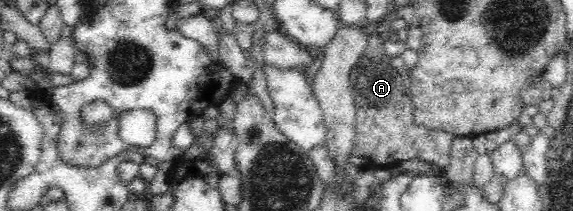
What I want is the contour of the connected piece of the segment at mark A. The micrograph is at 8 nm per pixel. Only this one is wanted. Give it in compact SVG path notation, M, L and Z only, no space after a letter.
M370 33L366 52L354 64L353 71L350 72L350 81L352 82L357 109L355 127L357 134L350 159L351 165L357 169L377 169L385 163L402 162L416 157L416 159L433 164L440 171L450 163L451 145L456 139L456 135L450 132L428 129L418 125L413 120L412 104L407 94L405 82L402 80L402 76L398 74L398 70L392 67L390 60L386 55L383 37L376 33Z

